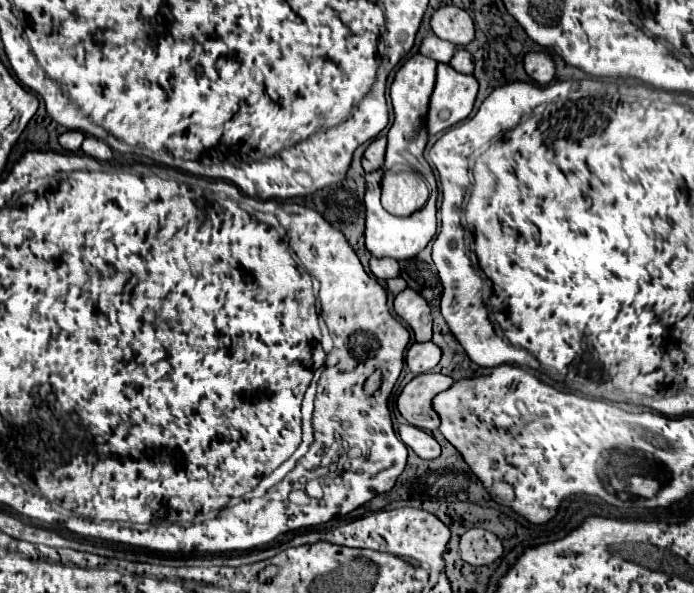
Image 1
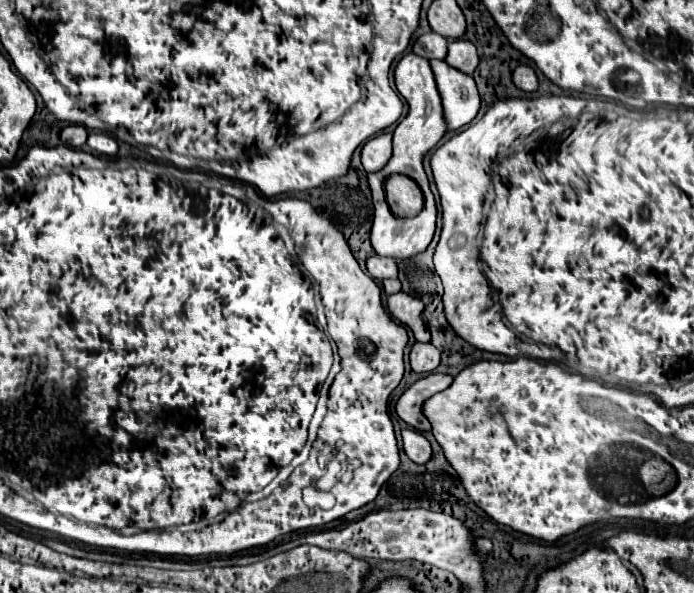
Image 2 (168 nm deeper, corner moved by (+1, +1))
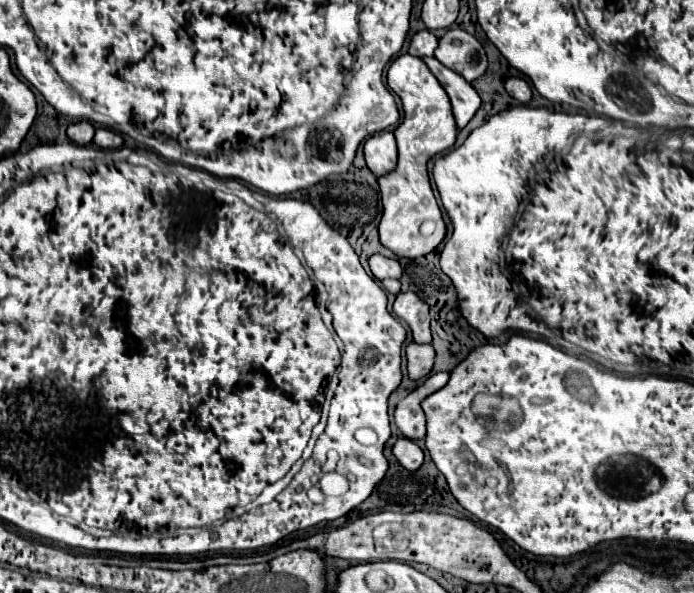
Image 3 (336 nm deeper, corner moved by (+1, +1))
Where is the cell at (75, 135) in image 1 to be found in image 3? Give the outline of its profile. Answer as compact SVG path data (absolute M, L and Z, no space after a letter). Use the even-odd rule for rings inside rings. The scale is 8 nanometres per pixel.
M81 120L81 122L71 124L71 126L67 128L67 136L69 136L69 140L75 142L75 144L81 144L81 146L91 144L91 140L93 140L93 132L95 132L95 126L93 126L91 122L87 122L87 120Z

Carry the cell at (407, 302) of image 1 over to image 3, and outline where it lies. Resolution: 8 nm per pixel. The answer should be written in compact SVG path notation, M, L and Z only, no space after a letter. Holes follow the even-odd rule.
M401 292L393 302L393 314L399 316L413 332L413 340L421 344L431 342L429 306L415 292Z

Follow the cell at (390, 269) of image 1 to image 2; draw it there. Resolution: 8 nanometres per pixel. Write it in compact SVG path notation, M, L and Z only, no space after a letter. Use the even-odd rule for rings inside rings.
M371 256L367 258L367 270L373 278L385 280L385 278L397 278L397 264L393 258L383 256Z

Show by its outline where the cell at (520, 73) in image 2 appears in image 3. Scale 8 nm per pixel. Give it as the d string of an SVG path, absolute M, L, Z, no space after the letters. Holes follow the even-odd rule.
M511 76L506 78L505 90L507 90L513 98L517 98L519 102L523 102L523 104L527 104L533 96L532 87L524 77Z

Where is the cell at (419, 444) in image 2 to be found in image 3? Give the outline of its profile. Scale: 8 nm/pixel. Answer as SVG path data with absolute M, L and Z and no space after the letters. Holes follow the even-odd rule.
M399 438L393 446L393 454L401 462L401 466L411 472L415 472L423 464L423 450L409 438Z

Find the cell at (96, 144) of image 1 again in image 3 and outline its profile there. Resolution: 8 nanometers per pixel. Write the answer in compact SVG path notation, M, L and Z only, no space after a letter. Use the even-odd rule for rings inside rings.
M97 126L95 130L95 136L93 136L93 144L101 150L115 150L115 148L121 148L123 144L123 138L119 132L115 130L109 130L105 126Z

